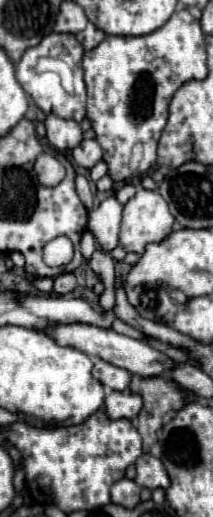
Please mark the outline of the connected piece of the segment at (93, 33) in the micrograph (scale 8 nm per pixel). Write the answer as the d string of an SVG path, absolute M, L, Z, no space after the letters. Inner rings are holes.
M91 22L87 24L87 28L83 32L77 34L77 40L83 44L85 50L95 48L103 38L105 38L105 32L101 32L99 28L95 28L95 24L91 24Z

